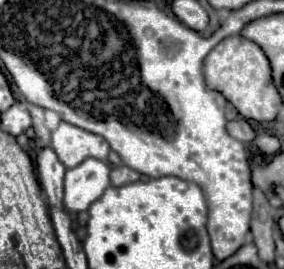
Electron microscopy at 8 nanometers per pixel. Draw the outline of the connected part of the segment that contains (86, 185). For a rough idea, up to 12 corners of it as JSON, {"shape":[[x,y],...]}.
{"shape":[[88,158],[64,176],[64,210],[84,212],[110,186],[110,164]]}

